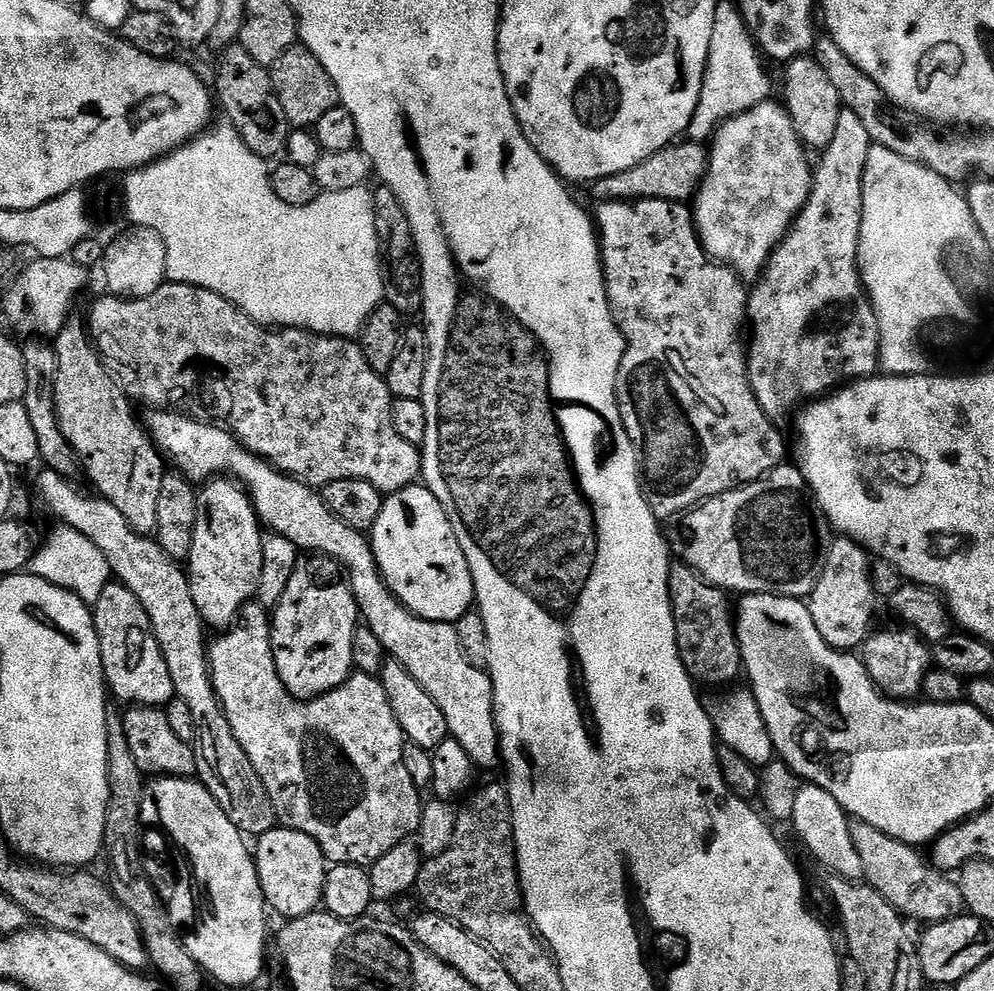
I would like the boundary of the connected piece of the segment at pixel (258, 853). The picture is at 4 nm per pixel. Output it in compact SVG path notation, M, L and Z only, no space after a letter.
M283 826L274 827L255 841L254 859L260 888L264 891L267 907L271 911L273 908L283 918L295 918L315 912L321 907L324 899L324 877L328 875L329 865L324 859L324 851L318 846L318 842L314 842L314 838L310 838L310 834L302 834Z

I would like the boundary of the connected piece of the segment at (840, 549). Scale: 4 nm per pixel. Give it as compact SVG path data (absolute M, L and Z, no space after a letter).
M847 538L834 540L827 545L824 562L820 566L820 577L806 603L814 618L814 626L818 626L818 634L822 634L830 647L856 650L873 627L872 614L876 610L877 589L874 587L873 573L868 573L870 556L864 545Z

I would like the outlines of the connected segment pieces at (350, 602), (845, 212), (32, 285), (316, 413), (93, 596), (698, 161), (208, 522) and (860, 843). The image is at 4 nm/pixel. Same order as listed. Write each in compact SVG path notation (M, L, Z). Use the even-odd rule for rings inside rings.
M304 566L297 567L286 591L270 612L276 672L286 690L298 700L312 700L348 681L354 669L354 630L361 623L360 608L347 583L320 584Z
M843 111L834 140L823 153L824 156L814 168L814 191L808 199L808 205L801 210L796 217L796 223L791 232L785 236L784 241L777 246L775 252L768 260L768 267L764 269L758 283L751 289L748 297L748 320L750 321L750 343L747 345L748 354L748 377L750 386L754 390L754 396L758 398L758 406L773 422L781 422L788 416L788 412L795 413L801 406L809 402L827 396L829 392L853 381L863 380L866 376L877 375L880 368L880 331L878 330L878 318L874 314L872 299L868 291L864 289L864 283L860 280L860 267L856 265L858 258L858 242L860 241L860 227L862 226L862 182L866 170L866 160L872 149L873 141L871 134L858 118L858 114Z
M67 257L33 259L34 262L25 270L21 282L13 286L6 300L6 312L18 327L55 336L69 323L69 311L74 298L90 280L89 270L71 260Z
M165 282L156 293L150 294L149 297L142 297L141 300L129 300L111 294L103 295L93 302L92 309L88 312L88 320L86 319L86 327L93 345L110 361L111 371L122 381L123 391L133 401L145 400L146 403L152 404L148 406L156 410L186 410L187 415L195 419L219 422L227 426L232 435L249 452L268 461L273 468L277 468L284 475L301 480L303 484L316 490L323 489L324 485L330 482L338 482L338 478L358 478L370 482L370 486L374 486L379 492L391 494L403 488L411 488L421 479L421 449L417 445L406 442L406 438L401 438L398 430L394 430L392 417L394 397L392 391L388 389L387 379L381 373L374 371L370 362L366 362L359 343L355 339L318 336L305 328L269 330L265 325L248 317L240 308L235 308L226 298L193 284Z
M56 526L49 534L48 541L45 544L43 541L37 547L34 558L28 563L27 571L54 586L72 592L89 606L96 605L98 598L102 598L102 590L106 590L110 583L108 563L102 550L98 550L98 546L94 546L94 542L86 538L86 534L67 526Z
M673 142L667 148L658 150L658 154L650 154L646 162L638 162L638 166L630 166L630 170L622 170L622 174L607 176L591 185L597 201L622 200L674 200L688 202L695 197L700 181L708 170L710 152L700 142Z
M213 478L199 489L198 518L194 522L194 546L186 561L186 575L190 594L194 594L194 606L209 629L227 630L237 623L240 609L256 596L258 582L262 578L262 525L252 497L237 481L231 478Z
M861 820L851 821L850 838L854 838L854 847L862 857L864 880L878 890L890 906L898 909L901 916L909 921L924 920L925 925L930 925L965 911L959 883L933 868L925 857L923 860L913 845L890 838L890 834L882 834L882 830L874 830L874 826Z

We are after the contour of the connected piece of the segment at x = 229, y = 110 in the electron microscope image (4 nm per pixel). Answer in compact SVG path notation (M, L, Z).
M239 46L225 48L219 56L220 65L217 63L214 68L214 92L228 115L225 117L236 127L240 140L246 142L251 152L265 158L273 158L283 148L285 151L290 144L290 125L273 91L271 71L265 65L254 62L254 58L250 58L250 54Z

